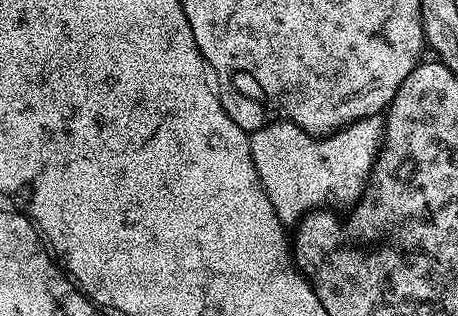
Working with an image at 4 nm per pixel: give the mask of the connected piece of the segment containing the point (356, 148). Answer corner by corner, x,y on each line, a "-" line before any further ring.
380,115
364,116
362,120
348,124
337,132
330,132
327,136
313,136
288,122
270,122
252,133
249,137
251,158
255,162
263,190
271,206
275,206
275,214
279,214
281,223
296,226
309,213
318,211
322,206
332,205
329,204
332,200
342,200
348,206
356,205
362,199
373,175
373,165
377,163
382,149
382,135
383,120

